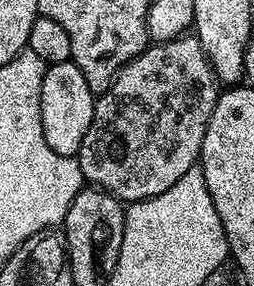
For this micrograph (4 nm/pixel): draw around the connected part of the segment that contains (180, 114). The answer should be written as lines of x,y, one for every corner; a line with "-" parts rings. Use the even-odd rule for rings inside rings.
183,36
173,38
167,42
156,42
147,45
143,54
137,54
130,63
123,66
117,74
114,75
114,83
103,92
97,95
94,103
94,115
92,116
92,124
88,124
88,132
84,132
84,140
80,144
76,159
79,164
81,177
89,183
91,187
99,190
107,190
109,194
121,200
123,203
143,202
145,198
155,198
160,196
160,192
168,192
168,188
172,188
172,184
176,184
176,180
180,180
180,176
184,176
184,172
195,169
196,163
199,161
202,153
202,141
204,140
204,132
208,128
208,120
214,111
214,105
218,102
220,93
220,83
214,76
214,70
210,67
208,56
204,52
204,48
200,44
200,40
196,36

